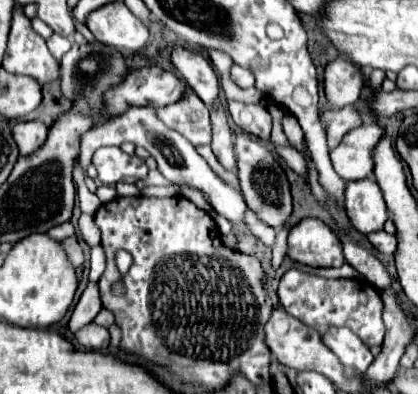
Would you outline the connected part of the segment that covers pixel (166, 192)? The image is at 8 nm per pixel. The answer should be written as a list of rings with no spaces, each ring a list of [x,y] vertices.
[[[147,186],[141,190],[143,196],[155,196],[155,198],[171,198],[177,194],[175,186]]]

